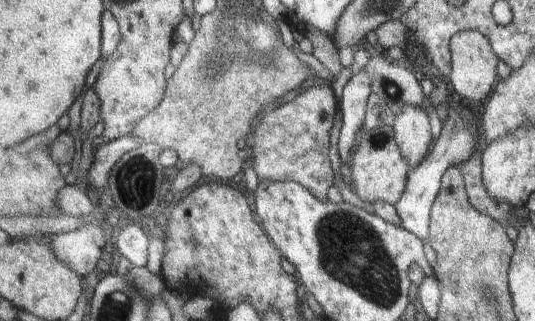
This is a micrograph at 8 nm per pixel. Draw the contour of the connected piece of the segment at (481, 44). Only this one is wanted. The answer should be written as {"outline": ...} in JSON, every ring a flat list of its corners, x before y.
{"outline":[[464,30,453,37,451,41,453,53,453,70,449,77,457,92,472,101,482,101,484,97,492,95,500,79,498,65,500,56,494,49,490,38,480,30]]}

